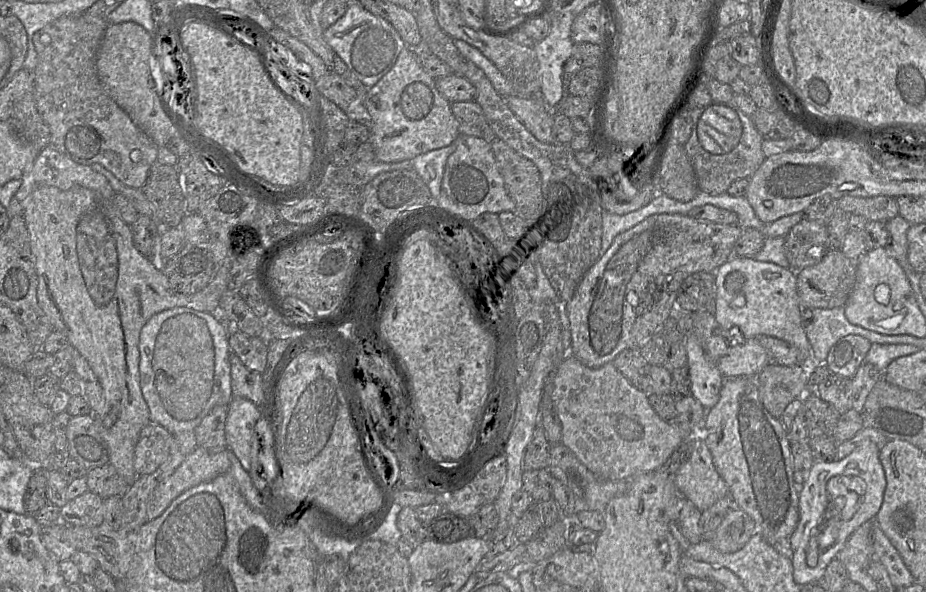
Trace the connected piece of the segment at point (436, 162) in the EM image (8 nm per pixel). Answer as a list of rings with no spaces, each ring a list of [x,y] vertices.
[[[455,141],[448,146],[420,154],[410,160],[411,168],[426,184],[435,202],[440,195],[447,159],[454,150]]]

